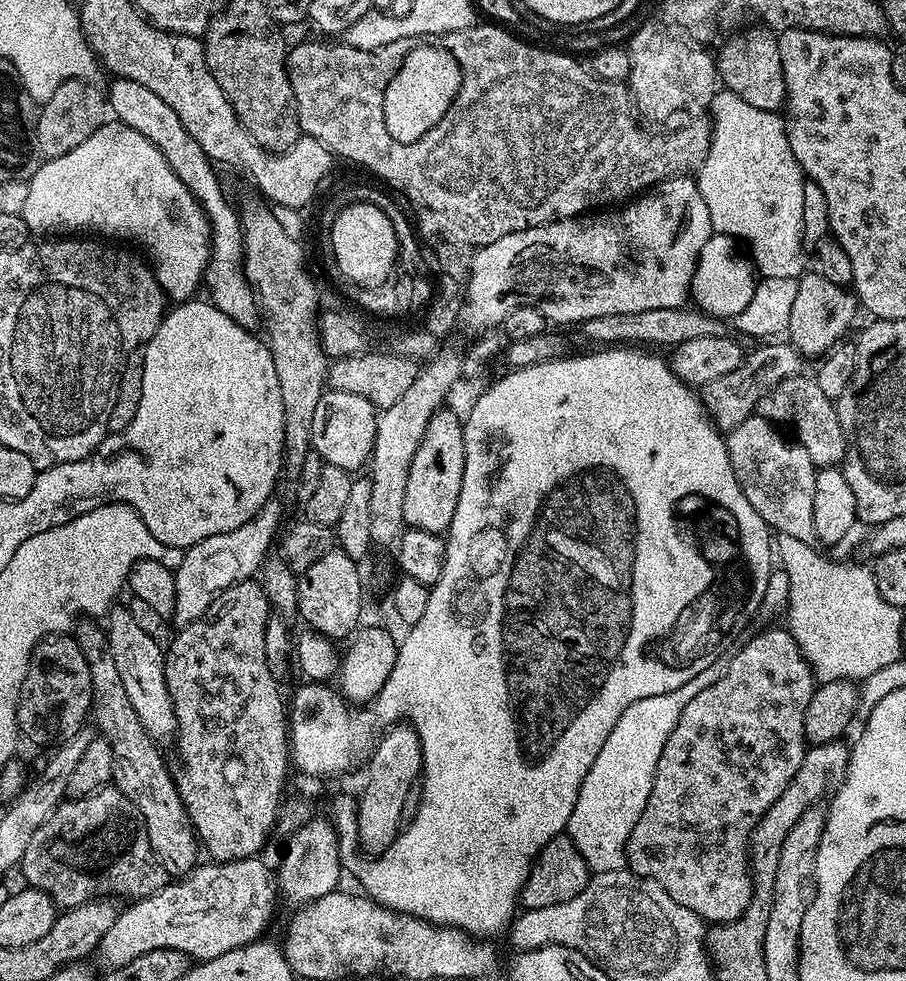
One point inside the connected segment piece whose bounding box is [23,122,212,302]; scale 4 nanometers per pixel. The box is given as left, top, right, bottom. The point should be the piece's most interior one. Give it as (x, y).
(117, 183)

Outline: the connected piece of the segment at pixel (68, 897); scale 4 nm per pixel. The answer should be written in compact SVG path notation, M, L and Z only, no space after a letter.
M114 786L57 804L50 818L34 830L18 872L24 875L27 887L42 890L64 910L97 898L129 896L132 902L145 900L170 882L150 846L139 810Z

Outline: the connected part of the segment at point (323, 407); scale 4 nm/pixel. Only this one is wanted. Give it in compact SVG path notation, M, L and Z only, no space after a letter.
M325 391L324 397L318 402L318 407L314 409L312 448L324 464L355 473L356 468L362 467L363 464L365 467L371 461L377 415L377 408L366 402L366 398L358 398L358 394Z

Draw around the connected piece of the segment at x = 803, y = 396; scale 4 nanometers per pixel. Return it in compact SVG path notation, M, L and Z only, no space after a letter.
M801 374L783 380L778 392L788 400L772 400L773 398L761 400L758 405L759 415L771 418L781 425L789 424L796 431L795 439L806 450L806 454L810 454L812 463L817 469L843 465L848 443L838 422L836 406L833 400L826 398L826 394L822 394L822 390L818 390L815 379L811 375Z

